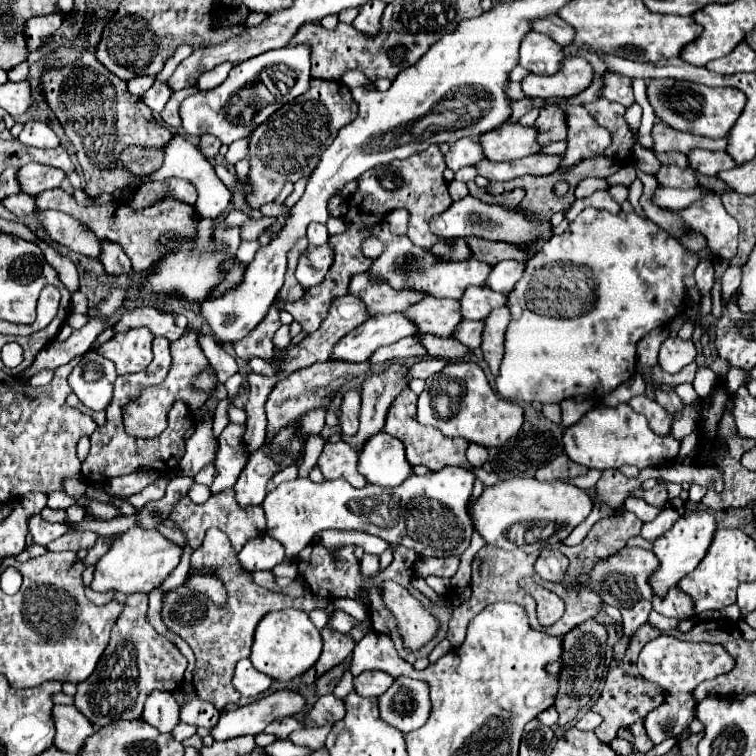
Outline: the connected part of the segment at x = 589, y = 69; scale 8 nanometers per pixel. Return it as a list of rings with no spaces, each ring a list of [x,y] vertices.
[[[569,57],[559,75],[535,75],[529,73],[523,81],[523,93],[527,97],[543,97],[543,99],[551,99],[551,97],[561,97],[561,99],[569,99],[579,95],[581,91],[585,91],[591,81],[595,77],[593,65],[585,59],[585,57]]]

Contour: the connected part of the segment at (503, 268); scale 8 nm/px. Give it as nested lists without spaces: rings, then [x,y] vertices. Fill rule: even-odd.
[[[505,261],[505,263],[497,263],[493,267],[493,275],[489,275],[489,283],[487,287],[499,293],[509,293],[513,291],[515,283],[523,277],[525,273],[525,263],[519,261]]]

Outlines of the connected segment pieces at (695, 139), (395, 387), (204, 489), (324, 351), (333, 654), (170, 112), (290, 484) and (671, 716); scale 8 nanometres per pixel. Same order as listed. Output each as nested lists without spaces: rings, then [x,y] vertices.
[[[657,121],[653,127],[653,141],[655,141],[657,153],[679,151],[679,153],[687,155],[689,151],[699,149],[697,145],[715,145],[709,151],[725,151],[725,147],[727,147],[727,139],[709,139],[709,137],[701,137],[701,135],[693,135],[693,133],[683,133],[661,121]]]
[[[391,363],[381,373],[367,375],[361,385],[359,431],[353,437],[341,437],[341,439],[349,443],[355,451],[361,451],[369,437],[383,431],[391,403],[407,387],[409,387],[409,369],[401,363]]]
[[[194,483],[188,493],[189,498],[197,504],[202,504],[211,496],[210,487]]]
[[[353,295],[337,297],[335,303],[333,303],[333,307],[331,307],[331,311],[329,311],[329,315],[323,319],[321,327],[319,327],[313,335],[305,335],[305,337],[289,351],[287,359],[291,357],[293,363],[289,363],[289,371],[285,371],[285,375],[291,373],[291,371],[295,371],[295,369],[307,367],[309,363],[329,359],[329,355],[333,353],[333,347],[339,343],[339,339],[343,339],[349,331],[353,331],[355,327],[359,327],[365,319],[369,319],[369,311],[367,311],[365,303],[361,303],[361,299],[357,299],[357,297],[353,297]]]
[[[325,625],[321,629],[321,637],[323,637],[323,653],[317,659],[317,663],[305,671],[301,675],[301,681],[311,685],[313,679],[317,679],[321,673],[329,671],[331,667],[343,663],[347,659],[347,655],[351,655],[353,647],[355,647],[355,639],[349,633],[339,633],[335,629],[331,629],[329,625]]]
[[[187,87],[187,89],[175,91],[175,93],[171,95],[171,99],[167,101],[165,109],[161,111],[161,121],[163,121],[167,127],[179,127],[179,125],[181,125],[181,119],[179,119],[179,113],[177,113],[177,109],[179,109],[181,101],[183,101],[185,97],[193,95],[193,93],[197,93],[197,89],[193,89],[193,87]]]
[[[449,465],[441,467],[439,471],[425,473],[421,477],[411,475],[395,489],[383,489],[377,485],[365,485],[361,489],[355,489],[343,479],[325,481],[325,483],[313,483],[309,479],[287,481],[277,485],[273,491],[269,491],[263,501],[263,509],[267,515],[267,535],[281,539],[287,551],[287,559],[295,559],[297,553],[313,541],[315,533],[323,529],[357,529],[357,531],[373,533],[389,541],[393,547],[405,545],[415,549],[423,557],[461,555],[469,547],[471,535],[473,535],[473,525],[467,513],[473,481],[475,481],[475,475],[471,471],[465,471],[461,467],[449,467]]]
[[[661,635],[661,637],[649,641],[641,649],[637,667],[645,679],[655,681],[655,683],[663,683],[665,689],[669,691],[669,699],[645,717],[647,737],[655,745],[659,745],[669,737],[677,737],[695,719],[695,705],[697,703],[691,697],[693,687],[705,679],[713,679],[721,673],[727,673],[733,667],[733,659],[727,655],[727,651],[723,651],[723,647],[709,645],[709,643],[689,643],[689,641],[681,641],[677,637],[671,637],[671,635]]]

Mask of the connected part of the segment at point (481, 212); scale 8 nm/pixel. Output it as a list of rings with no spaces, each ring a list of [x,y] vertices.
[[[471,195],[463,197],[461,201],[451,203],[451,207],[439,215],[435,215],[429,221],[429,229],[433,231],[433,235],[441,237],[441,239],[453,239],[453,237],[469,237],[469,235],[477,235],[483,239],[493,239],[493,241],[509,241],[509,243],[531,243],[537,237],[543,237],[551,231],[551,223],[541,223],[535,225],[531,223],[527,217],[523,217],[521,213],[517,213],[515,209],[505,209],[499,205],[487,205],[479,199],[473,199]]]

